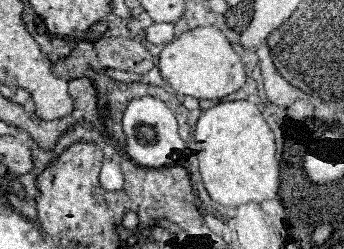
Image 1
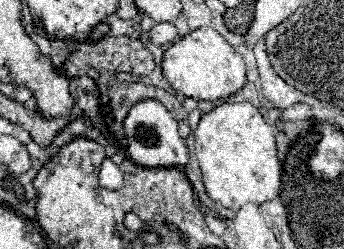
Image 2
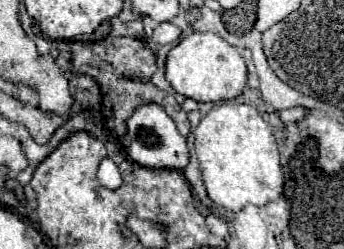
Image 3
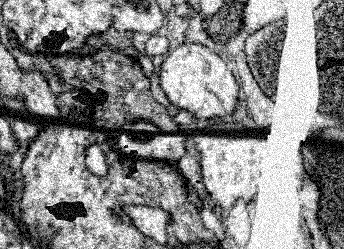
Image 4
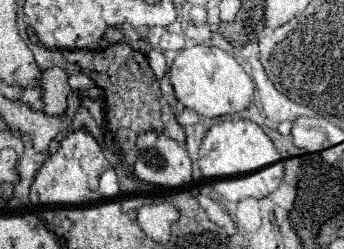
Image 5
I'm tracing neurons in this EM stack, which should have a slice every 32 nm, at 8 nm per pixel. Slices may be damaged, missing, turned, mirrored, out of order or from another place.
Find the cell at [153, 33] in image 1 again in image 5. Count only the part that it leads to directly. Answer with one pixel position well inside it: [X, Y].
[169, 42]

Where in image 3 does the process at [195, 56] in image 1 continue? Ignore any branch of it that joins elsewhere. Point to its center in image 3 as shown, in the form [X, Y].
[205, 68]

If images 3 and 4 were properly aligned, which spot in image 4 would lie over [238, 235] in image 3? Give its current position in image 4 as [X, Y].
[228, 229]

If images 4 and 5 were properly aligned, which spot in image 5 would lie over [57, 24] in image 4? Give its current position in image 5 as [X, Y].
[77, 19]

